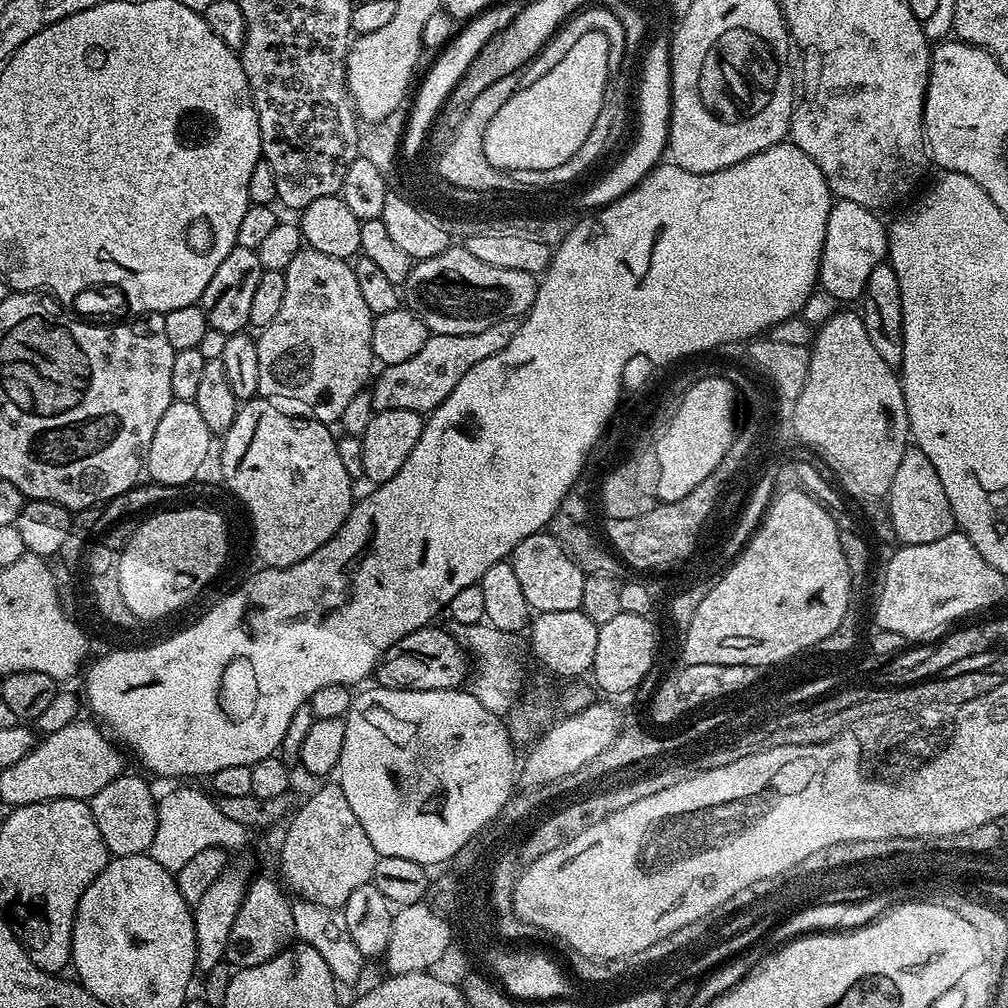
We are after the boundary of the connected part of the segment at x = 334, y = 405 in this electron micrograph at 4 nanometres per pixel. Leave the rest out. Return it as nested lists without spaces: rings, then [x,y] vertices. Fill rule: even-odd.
[[[304,246],[298,254],[294,254],[290,266],[283,273],[286,278],[286,294],[282,310],[278,310],[274,322],[259,329],[256,336],[258,393],[261,397],[275,398],[277,401],[297,400],[312,411],[309,412],[311,419],[332,426],[342,418],[342,410],[346,410],[350,398],[365,391],[373,375],[374,357],[370,334],[374,317],[370,306],[366,306],[362,299],[358,278],[354,278],[352,264],[347,260],[330,258],[330,254],[322,254],[322,250]]]

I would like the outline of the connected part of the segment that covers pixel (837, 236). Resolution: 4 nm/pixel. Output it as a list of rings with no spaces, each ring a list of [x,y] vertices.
[[[836,200],[833,203],[830,218],[826,222],[826,242],[822,246],[818,284],[823,292],[833,296],[837,302],[859,301],[866,291],[866,278],[870,278],[870,270],[885,263],[888,254],[888,228],[876,216],[879,215],[873,209],[858,206],[858,202]]]

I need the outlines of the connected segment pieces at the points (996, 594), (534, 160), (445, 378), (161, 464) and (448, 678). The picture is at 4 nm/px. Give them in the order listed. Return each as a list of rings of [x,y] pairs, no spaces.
[[[953,530],[950,534],[946,534],[946,538],[938,538],[938,542],[905,544],[897,547],[897,549],[897,552],[889,558],[888,565],[884,568],[884,585],[880,588],[880,595],[877,595],[874,600],[880,608],[880,613],[877,618],[879,619],[881,630],[894,630],[894,634],[902,634],[902,638],[906,638],[910,642],[935,642],[957,622],[968,618],[963,618],[963,616],[968,616],[971,612],[980,612],[983,608],[988,608],[991,604],[998,603],[1004,596],[1006,577],[998,570],[994,570],[994,566],[990,566],[990,562],[986,562],[986,558],[982,558],[982,554],[978,554],[978,550],[974,550],[974,542],[970,542],[970,538],[966,538],[964,533],[959,530]]]
[[[584,36],[576,48],[569,47],[563,61],[553,72],[546,72],[540,84],[532,84],[532,88],[520,88],[490,118],[486,126],[484,138],[485,156],[496,169],[508,174],[521,172],[546,172],[556,166],[565,166],[572,159],[576,144],[584,140],[584,132],[592,128],[592,116],[596,116],[596,108],[600,108],[600,88],[604,88],[604,64],[608,61],[608,42],[606,36]]]
[[[503,320],[494,322],[494,326],[486,326],[486,330],[478,330],[478,334],[429,335],[426,346],[422,346],[422,350],[418,350],[414,358],[406,358],[406,362],[379,369],[380,377],[378,372],[370,384],[373,409],[414,410],[421,414],[430,414],[448,397],[450,390],[454,390],[454,386],[462,382],[462,374],[466,374],[470,366],[478,366],[482,358],[498,354],[498,350],[502,350],[506,342],[514,338],[517,327],[516,320]]]
[[[173,400],[170,406],[166,406],[166,414],[162,414],[162,418],[158,418],[158,430],[154,430],[154,438],[150,438],[150,446],[148,447],[148,454],[146,457],[146,472],[155,483],[165,484],[166,486],[188,486],[193,483],[192,479],[199,474],[200,471],[204,468],[204,463],[208,460],[208,455],[213,455],[214,444],[212,448],[212,440],[214,440],[214,434],[206,426],[205,420],[202,419],[202,414],[198,411],[198,406],[196,405],[195,400]]]
[[[437,626],[419,628],[406,638],[394,642],[380,659],[374,680],[381,688],[403,688],[410,691],[459,689],[468,676],[466,649],[451,631],[443,632]]]

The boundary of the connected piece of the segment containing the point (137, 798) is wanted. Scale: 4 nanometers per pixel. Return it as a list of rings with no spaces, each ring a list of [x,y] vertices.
[[[125,774],[114,778],[110,786],[102,786],[102,790],[91,798],[90,807],[98,834],[102,834],[102,842],[113,857],[139,856],[147,853],[154,842],[154,830],[158,830],[158,796],[143,780],[145,777],[140,776]]]

